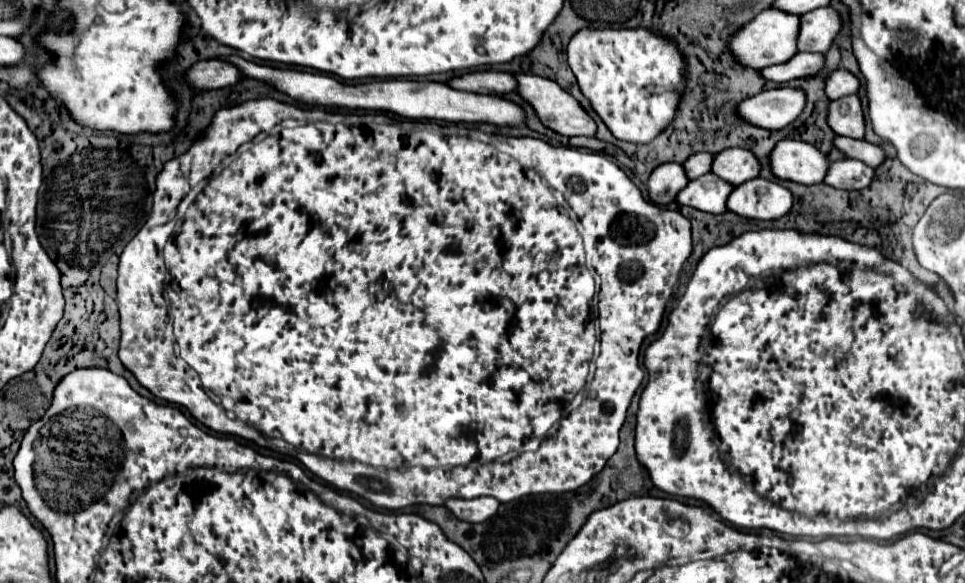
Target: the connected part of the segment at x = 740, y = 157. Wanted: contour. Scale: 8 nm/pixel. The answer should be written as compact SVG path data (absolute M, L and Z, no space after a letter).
M734 147L734 149L724 149L724 151L714 155L712 173L716 177L720 177L722 181L736 187L736 185L742 185L748 179L758 177L760 165L750 151Z

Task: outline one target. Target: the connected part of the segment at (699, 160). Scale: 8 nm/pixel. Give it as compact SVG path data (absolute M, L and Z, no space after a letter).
M694 153L694 155L690 155L682 163L682 167L686 171L686 177L688 179L696 179L696 177L708 173L710 171L710 161L712 161L712 155L710 153Z

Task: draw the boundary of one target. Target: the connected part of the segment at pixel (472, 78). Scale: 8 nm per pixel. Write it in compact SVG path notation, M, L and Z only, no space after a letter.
M474 71L464 73L446 81L452 89L470 91L480 95L504 95L516 89L516 79L512 73L496 73L496 71Z

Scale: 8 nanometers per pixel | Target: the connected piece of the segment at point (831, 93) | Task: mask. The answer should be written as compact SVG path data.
M836 69L826 75L826 97L828 99L840 99L846 95L852 95L858 91L858 87L860 87L858 79L846 69Z

